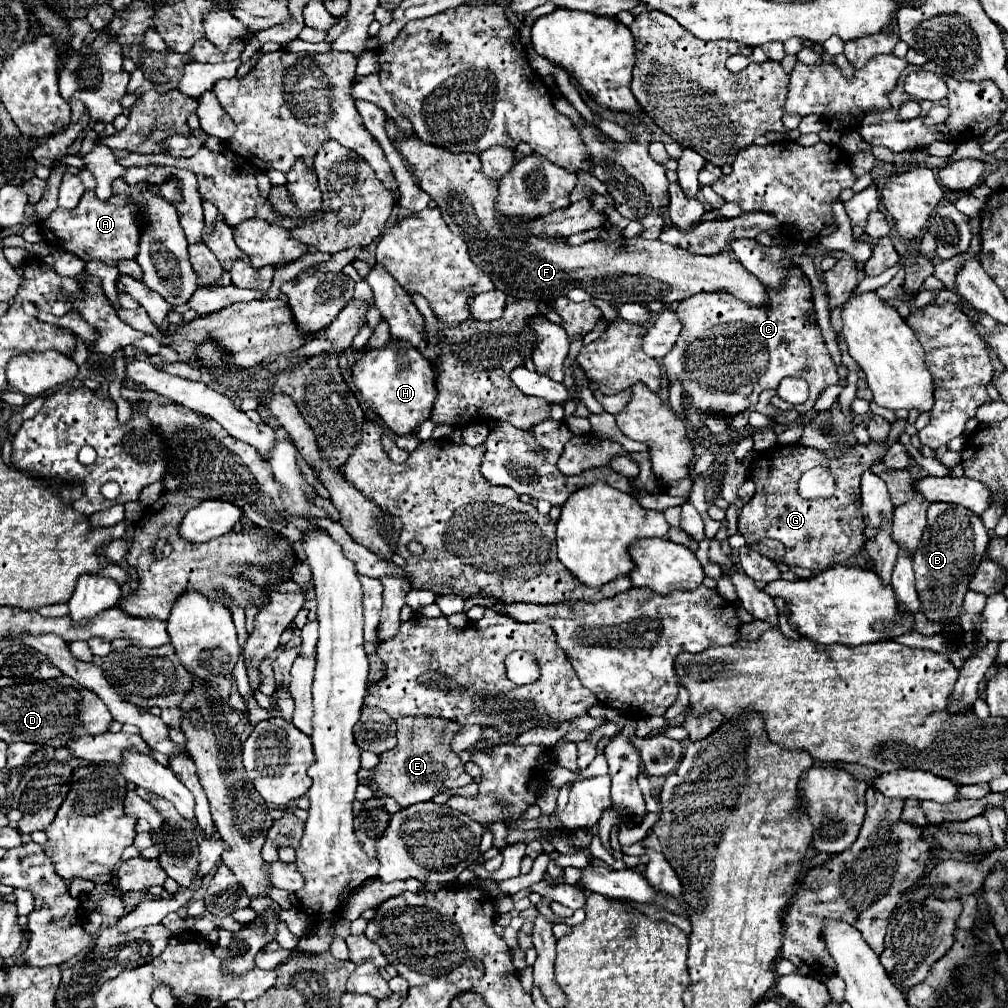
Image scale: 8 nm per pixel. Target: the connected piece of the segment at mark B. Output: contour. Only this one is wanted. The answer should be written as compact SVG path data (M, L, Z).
M935 502L927 510L927 528L923 530L921 542L913 554L915 588L921 598L925 616L933 622L949 622L961 612L963 596L967 592L967 578L971 570L983 560L983 552L989 544L987 528L981 518L959 504Z

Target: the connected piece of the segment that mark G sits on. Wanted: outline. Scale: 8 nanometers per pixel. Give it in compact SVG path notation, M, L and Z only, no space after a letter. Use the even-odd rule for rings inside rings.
M891 430L885 442L869 442L857 444L847 454L835 454L829 458L823 450L805 448L801 444L793 446L775 446L773 450L761 452L749 474L757 484L757 490L749 504L743 506L739 518L741 534L751 542L761 538L775 538L785 544L785 564L809 568L813 572L829 570L837 564L845 564L851 556L865 550L865 522L859 514L859 478L869 466L883 458L889 446L899 440L903 432ZM813 466L829 466L835 472L835 496L831 498L815 498L803 500L797 494L797 480L807 468Z

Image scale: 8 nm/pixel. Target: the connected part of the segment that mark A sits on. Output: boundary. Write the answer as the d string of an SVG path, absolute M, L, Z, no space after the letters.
M85 192L73 210L57 208L41 220L41 230L47 244L71 252L83 262L97 258L109 266L117 266L121 258L135 258L139 246L139 220L131 210L131 202L123 196L101 202L95 198L95 192Z

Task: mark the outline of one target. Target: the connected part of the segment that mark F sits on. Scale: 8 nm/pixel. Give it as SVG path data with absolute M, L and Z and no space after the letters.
M389 116L385 118L385 132L399 154L407 160L407 166L419 188L437 202L447 226L463 236L471 258L475 258L479 268L491 276L495 288L507 296L553 302L555 298L565 296L573 286L583 284L583 290L613 304L647 304L653 300L671 304L699 292L729 292L749 306L763 306L767 302L767 288L755 276L751 276L751 272L743 270L743 266L739 266L739 262L729 254L695 256L683 248L645 238L629 238L631 250L595 246L593 240L581 246L567 246L561 238L549 238L547 242L541 242L539 238L503 238L497 228L499 220L519 222L525 218L503 218L495 210L497 182L491 182L483 174L477 154L447 152L441 146L425 144L415 134L401 138L399 126Z

